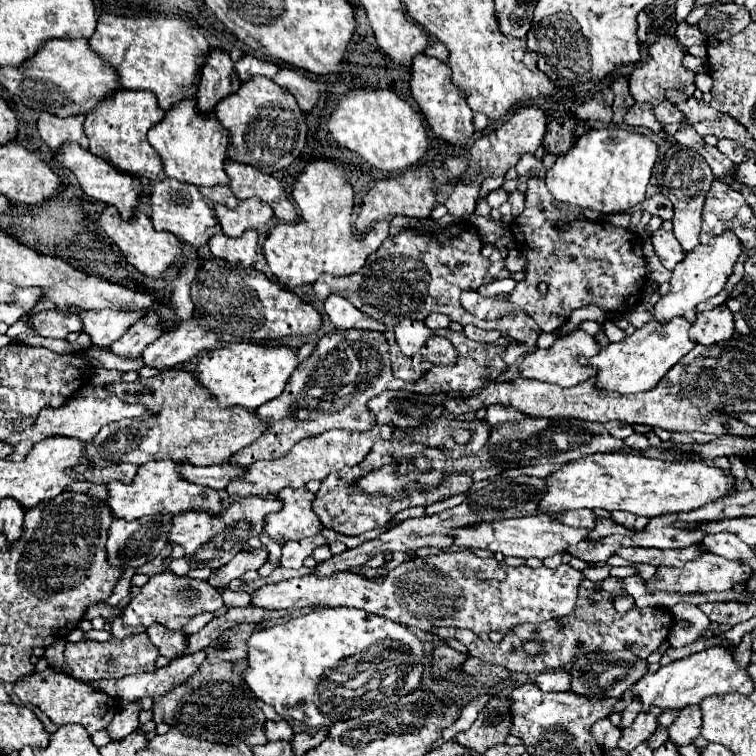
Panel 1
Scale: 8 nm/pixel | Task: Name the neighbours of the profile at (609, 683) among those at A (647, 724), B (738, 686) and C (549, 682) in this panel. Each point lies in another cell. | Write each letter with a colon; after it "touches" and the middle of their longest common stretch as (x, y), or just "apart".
A: apart
B: touches (639, 679)
C: touches (569, 678)

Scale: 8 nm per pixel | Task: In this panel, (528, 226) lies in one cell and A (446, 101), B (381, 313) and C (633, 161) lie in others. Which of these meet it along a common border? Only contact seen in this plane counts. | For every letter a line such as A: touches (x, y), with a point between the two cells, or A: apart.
A: apart
B: touches (499, 317)
C: touches (553, 199)

